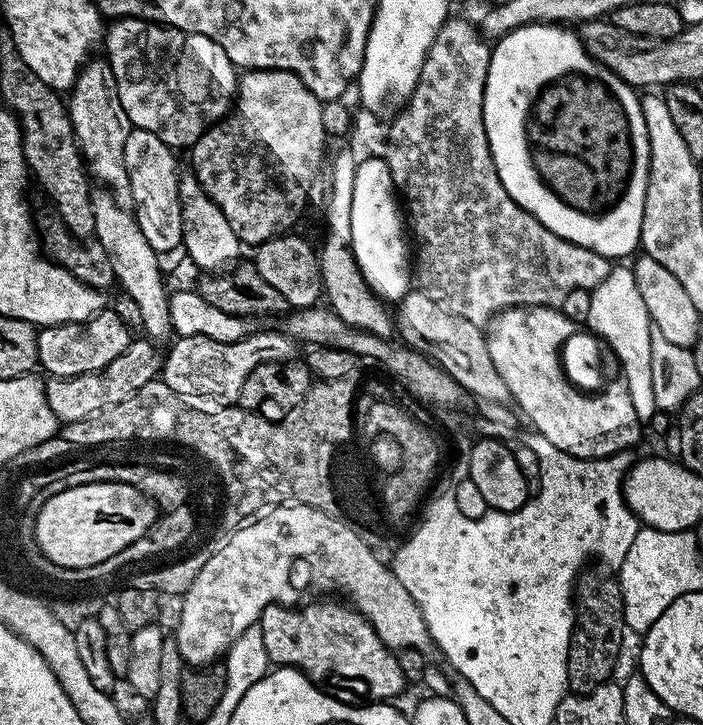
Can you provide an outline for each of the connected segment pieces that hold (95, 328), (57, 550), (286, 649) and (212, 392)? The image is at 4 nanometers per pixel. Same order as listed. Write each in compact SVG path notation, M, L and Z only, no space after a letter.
M105 310L85 324L49 324L37 334L39 367L48 371L49 377L90 374L110 366L118 354L128 349L130 333L116 312Z
M94 482L64 488L51 493L37 514L35 547L58 566L90 567L147 536L157 519L156 503L129 484Z
M328 600L325 604L307 604L303 606L271 604L266 606L266 610L262 610L258 627L262 630L262 642L266 645L269 661L276 666L299 668L313 684L322 686L325 692L344 704L351 704L353 701L395 701L397 699L395 696L406 688L399 658L393 649L387 648L382 638L378 638L371 622L347 603L335 604L334 601Z
M283 331L255 332L234 342L218 342L202 335L177 337L171 343L173 346L168 354L166 352L163 357L160 378L175 393L187 399L219 402L224 406L235 405L240 399L242 382L246 382L254 366L266 362L291 360L294 356L294 340Z

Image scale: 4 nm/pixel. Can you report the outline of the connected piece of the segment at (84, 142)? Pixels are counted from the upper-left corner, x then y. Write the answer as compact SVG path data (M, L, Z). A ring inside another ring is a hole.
M89 59L76 75L70 95L72 97L67 97L66 100L68 117L91 179L101 180L104 183L101 185L111 192L114 199L121 205L131 205L132 191L126 174L126 158L124 157L130 125L126 118L126 110L122 110L122 102L118 102L118 86L114 82L114 74L110 70L107 59Z

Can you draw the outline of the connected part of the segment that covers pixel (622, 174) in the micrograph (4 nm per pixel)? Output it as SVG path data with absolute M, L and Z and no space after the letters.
M556 22L524 24L495 41L484 87L484 125L489 149L497 174L506 188L507 194L522 206L522 210L526 210L534 218L538 218L538 222L542 222L542 226L546 226L548 230L553 231L566 242L576 243L588 250L597 251L600 255L609 258L628 255L631 257L640 248L642 210L646 204L646 186L650 166L650 142L648 141L646 120L642 118L640 96L637 89L633 88L631 84L615 76L604 64L591 59L584 51L584 45L580 43L577 33L575 31L567 32L564 28L567 27Z

